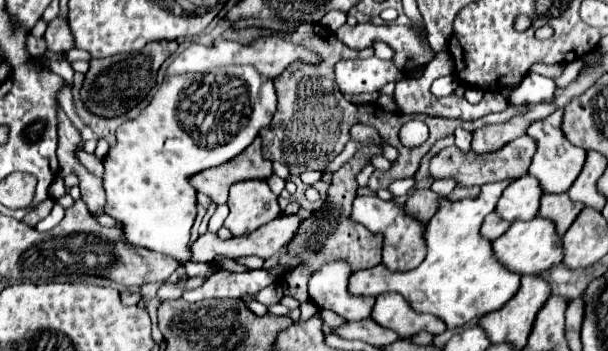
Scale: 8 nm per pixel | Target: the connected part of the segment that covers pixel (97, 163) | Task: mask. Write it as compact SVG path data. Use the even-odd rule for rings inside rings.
M79 149L79 153L77 153L79 157L81 157L81 163L93 173L93 175L97 175L97 177L103 177L103 163L101 163L101 159L97 159L93 153L87 153L87 151L81 151Z

